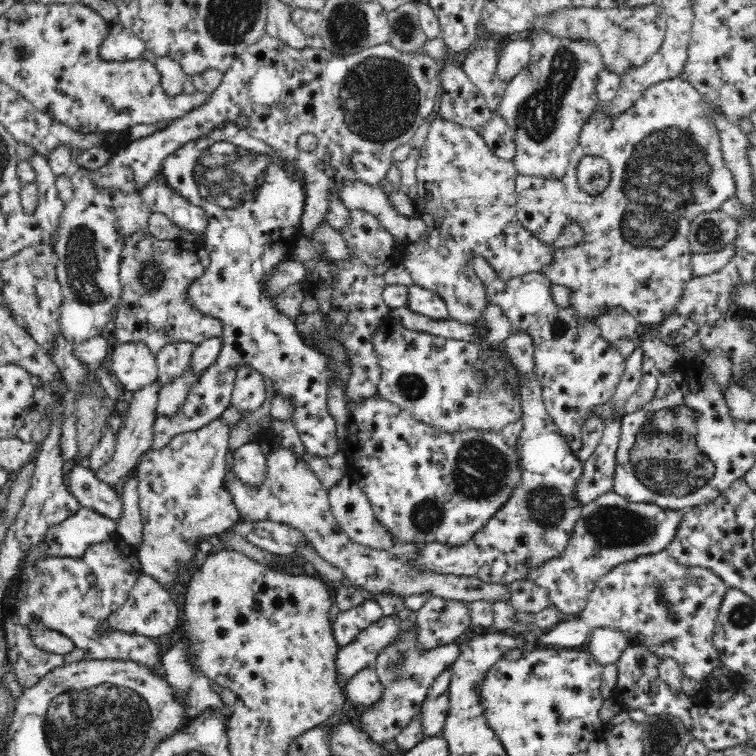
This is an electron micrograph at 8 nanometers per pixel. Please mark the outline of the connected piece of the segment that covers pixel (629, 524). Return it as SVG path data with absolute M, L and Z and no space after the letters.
M607 492L594 502L580 507L580 516L574 523L567 547L556 557L548 560L543 567L532 572L532 582L548 594L551 604L566 614L578 614L587 604L590 592L596 588L598 581L612 568L630 563L639 556L662 552L675 539L683 520L683 510L667 509L659 504L634 502L616 494Z

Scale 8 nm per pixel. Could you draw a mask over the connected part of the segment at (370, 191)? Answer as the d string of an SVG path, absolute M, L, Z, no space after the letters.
M344 179L340 191L341 199L350 211L356 209L368 211L401 242L417 241L425 233L425 222L418 217L400 213L380 186L360 179Z

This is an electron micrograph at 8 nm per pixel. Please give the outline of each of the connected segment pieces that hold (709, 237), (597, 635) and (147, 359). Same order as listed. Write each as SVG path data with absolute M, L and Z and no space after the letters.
M721 208L697 214L687 236L691 252L702 254L724 250L736 238L739 221Z
M612 627L593 628L589 638L588 650L598 657L598 661L602 663L602 666L617 662L619 656L622 656L629 645L628 637L624 635L624 632Z
M115 343L106 366L128 395L151 386L157 380L155 357L143 343Z

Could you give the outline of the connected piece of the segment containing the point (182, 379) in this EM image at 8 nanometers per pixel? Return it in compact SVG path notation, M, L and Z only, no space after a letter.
M187 368L185 374L180 376L174 383L162 387L157 397L157 414L171 415L179 409L180 404L192 390L192 386L198 382L200 375L192 375L191 370Z

